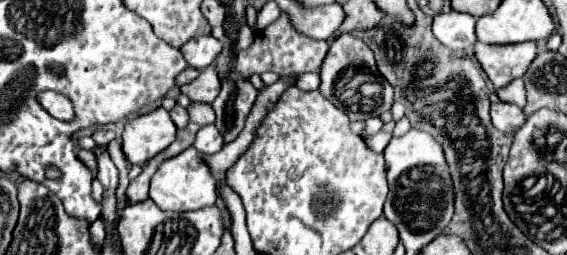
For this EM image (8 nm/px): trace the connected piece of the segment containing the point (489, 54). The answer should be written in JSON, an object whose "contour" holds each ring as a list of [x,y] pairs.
{"contour":[[[477,41],[473,45],[475,59],[487,73],[495,89],[509,85],[513,79],[527,71],[527,65],[535,59],[537,47],[531,41],[523,45],[483,45]]]}

